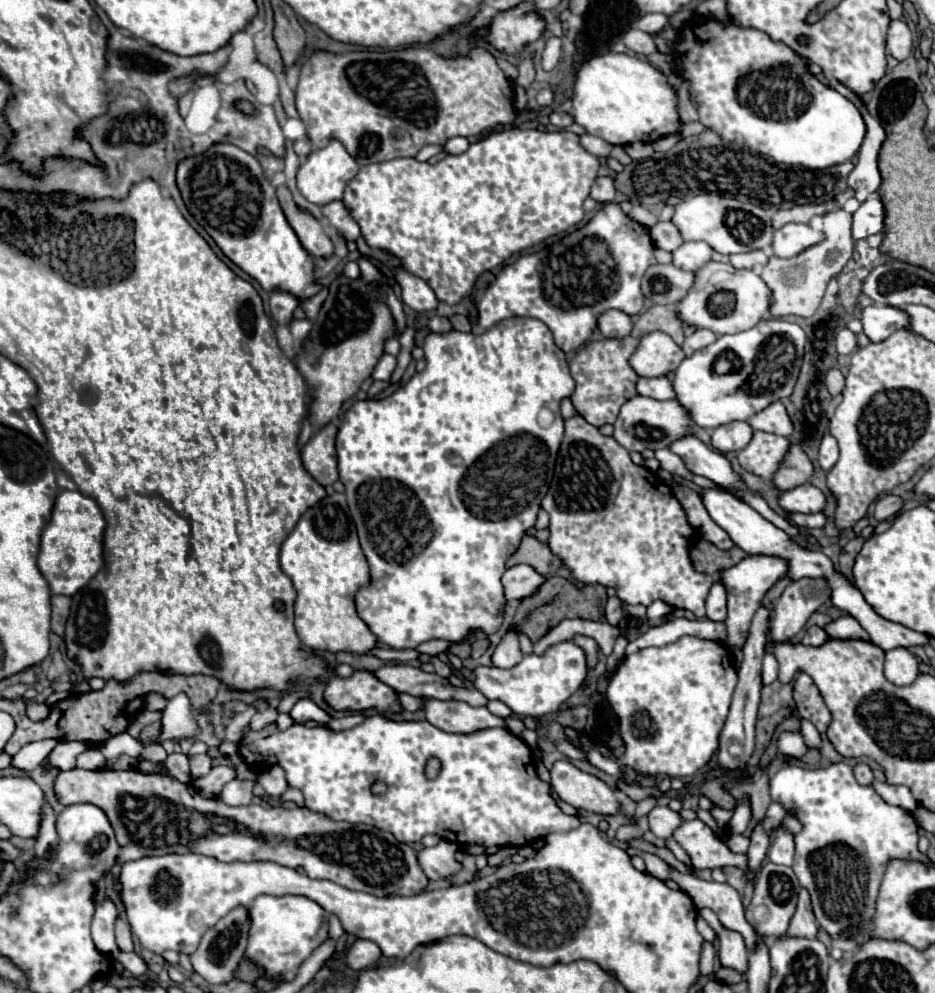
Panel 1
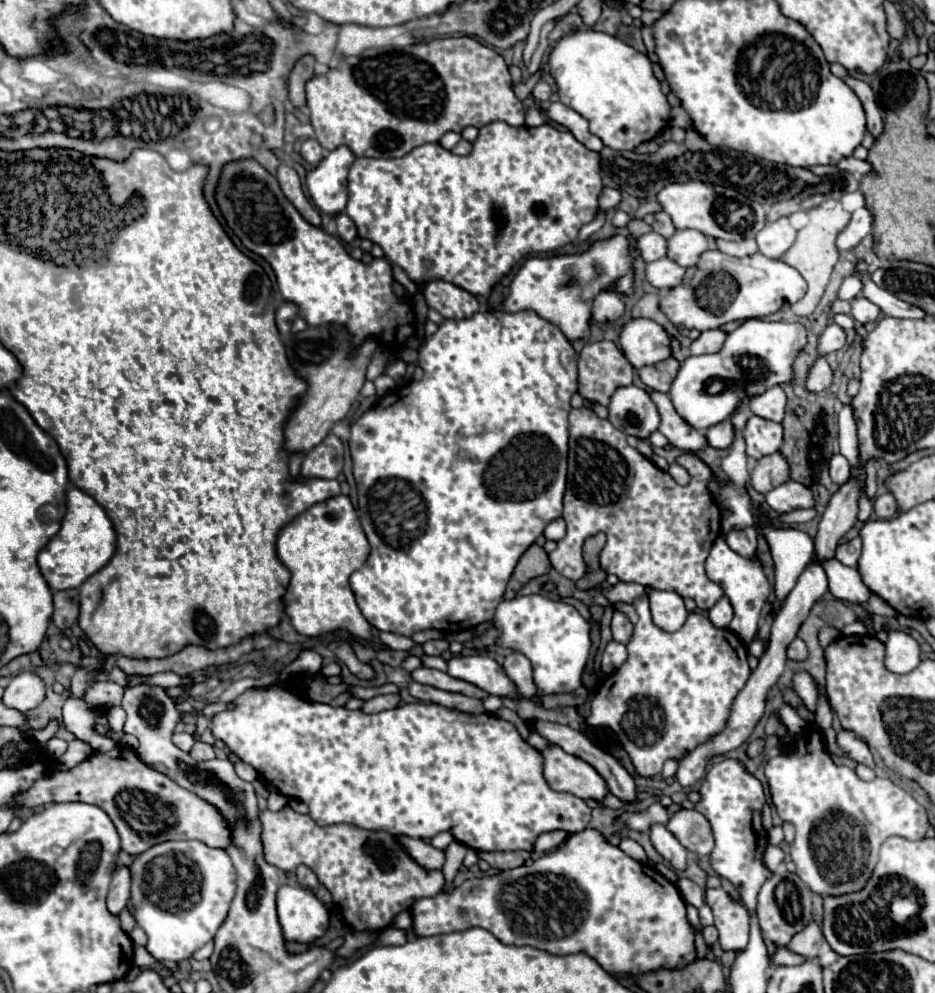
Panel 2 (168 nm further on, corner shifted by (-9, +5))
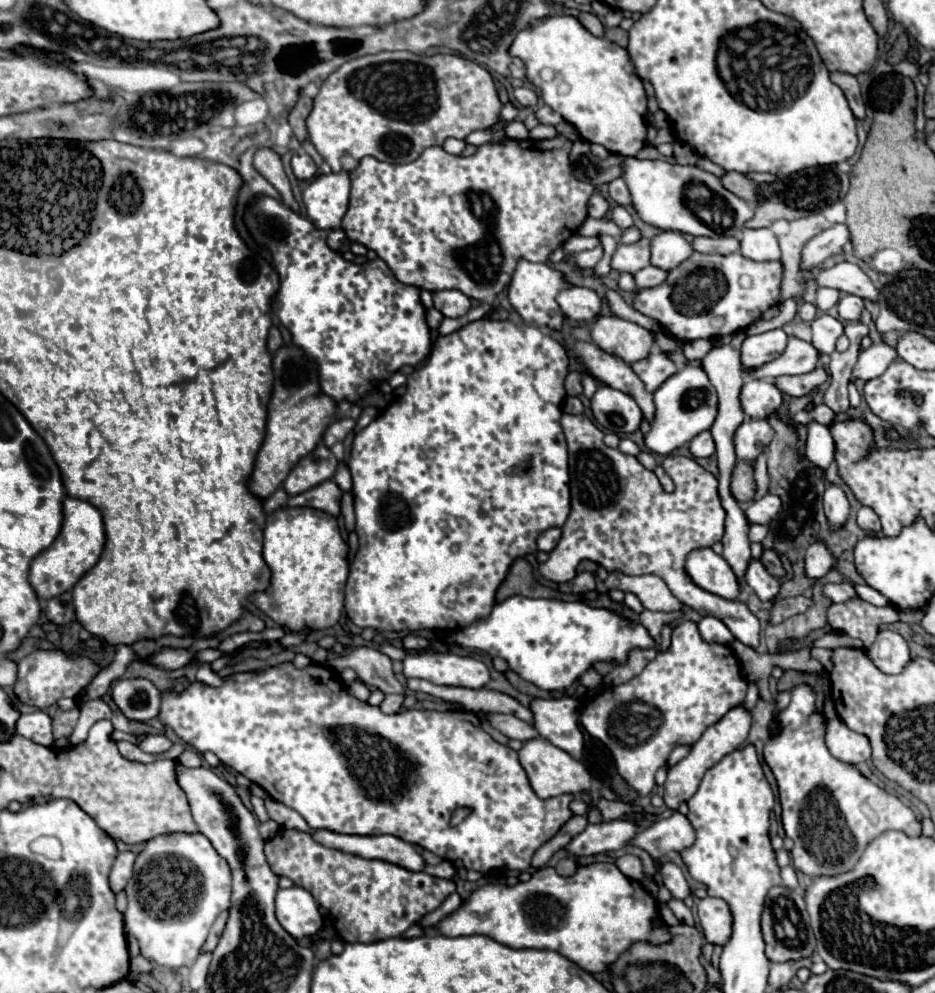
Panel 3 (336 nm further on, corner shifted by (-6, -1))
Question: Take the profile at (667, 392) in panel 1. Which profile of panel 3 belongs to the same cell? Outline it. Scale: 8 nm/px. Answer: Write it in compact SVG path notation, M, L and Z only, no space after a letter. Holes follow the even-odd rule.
M652 350L648 358L634 362L632 370L644 382L646 390L654 392L664 380L668 380L676 372L676 366L668 354L664 354L662 350Z

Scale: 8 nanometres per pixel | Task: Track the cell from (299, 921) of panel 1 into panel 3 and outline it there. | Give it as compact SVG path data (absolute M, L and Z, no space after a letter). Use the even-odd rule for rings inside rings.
M300 886L278 890L276 918L282 928L296 940L312 936L322 928L322 914L314 896Z

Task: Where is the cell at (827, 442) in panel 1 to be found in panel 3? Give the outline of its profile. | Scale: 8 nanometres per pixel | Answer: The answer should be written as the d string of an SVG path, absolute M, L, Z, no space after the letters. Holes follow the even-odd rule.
M838 486L826 488L826 492L824 492L824 514L826 514L830 530L834 530L834 532L846 524L848 514L850 514L850 506L848 506L848 500L846 500L842 488L838 488Z

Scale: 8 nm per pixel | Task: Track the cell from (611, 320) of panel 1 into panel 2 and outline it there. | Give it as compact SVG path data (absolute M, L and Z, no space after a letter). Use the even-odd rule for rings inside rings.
M603 292L593 302L593 320L603 322L615 322L625 314L625 304L615 292Z

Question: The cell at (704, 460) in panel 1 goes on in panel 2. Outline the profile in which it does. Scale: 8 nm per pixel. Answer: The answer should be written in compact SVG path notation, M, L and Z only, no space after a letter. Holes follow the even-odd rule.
M651 392L651 398L659 406L659 414L661 414L659 432L665 434L665 438L669 440L669 444L673 448L679 448L683 452L699 452L709 446L705 434L701 430L693 428L685 418L681 418L677 414L677 410L673 408L667 394Z

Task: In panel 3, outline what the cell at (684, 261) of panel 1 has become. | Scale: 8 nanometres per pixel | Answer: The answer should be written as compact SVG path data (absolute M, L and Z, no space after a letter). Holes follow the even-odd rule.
M660 232L650 240L650 264L662 270L672 270L692 254L688 238L680 232Z

